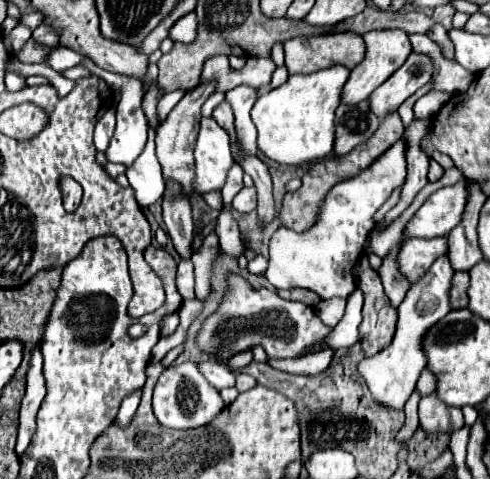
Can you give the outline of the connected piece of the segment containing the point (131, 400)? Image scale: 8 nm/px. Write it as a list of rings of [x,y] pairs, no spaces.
[[[136,390],[131,393],[131,395],[127,395],[123,401],[121,401],[121,409],[119,409],[119,413],[117,413],[117,421],[119,421],[119,425],[129,425],[129,419],[133,417],[133,413],[137,411],[137,407],[139,407],[142,396],[142,390]]]

